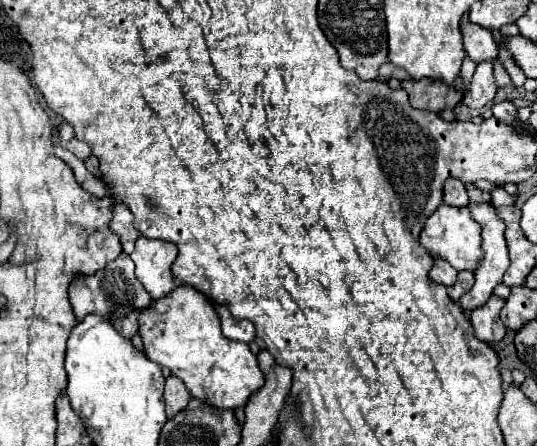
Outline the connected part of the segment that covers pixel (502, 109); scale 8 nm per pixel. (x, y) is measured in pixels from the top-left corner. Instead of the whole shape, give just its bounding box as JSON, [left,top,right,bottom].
[492,100,518,126]

